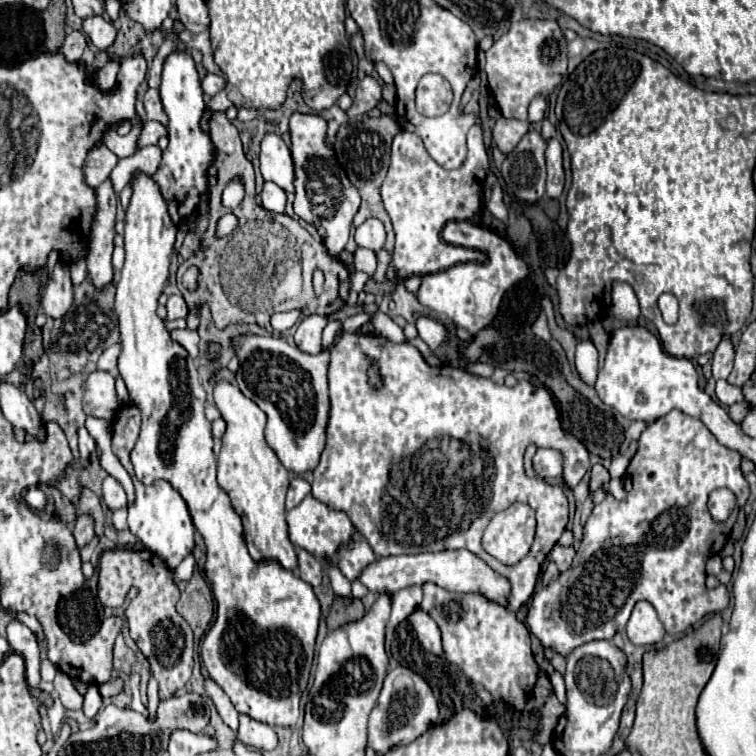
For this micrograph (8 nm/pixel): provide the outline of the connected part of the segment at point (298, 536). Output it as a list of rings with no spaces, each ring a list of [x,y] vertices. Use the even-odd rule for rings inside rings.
[[[307,495],[295,509],[287,511],[287,525],[289,525],[289,537],[295,547],[301,547],[321,561],[333,559],[337,549],[347,543],[355,531],[349,517],[343,511],[333,511],[325,503],[317,501],[313,495]]]

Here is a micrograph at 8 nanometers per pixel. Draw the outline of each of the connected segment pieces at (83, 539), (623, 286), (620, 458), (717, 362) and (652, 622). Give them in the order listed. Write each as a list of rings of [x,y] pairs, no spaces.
[[[79,515],[77,517],[75,529],[73,529],[73,537],[75,537],[79,549],[83,549],[95,537],[95,533],[93,533],[93,519],[89,515]]]
[[[615,283],[613,285],[613,305],[611,311],[617,319],[627,323],[637,323],[639,319],[639,303],[635,297],[635,291],[627,283]]]
[[[634,441],[630,444],[628,449],[624,453],[618,455],[612,459],[611,465],[608,468],[610,477],[612,479],[613,478],[621,479],[625,476],[627,467],[630,463],[630,460],[636,453],[637,448],[638,448],[638,441]]]
[[[723,335],[721,343],[713,351],[713,379],[727,379],[731,369],[733,369],[733,357],[735,357],[735,347],[731,341],[731,335]]]
[[[639,601],[633,607],[631,619],[627,623],[627,635],[633,645],[655,645],[663,639],[665,629],[649,601]]]

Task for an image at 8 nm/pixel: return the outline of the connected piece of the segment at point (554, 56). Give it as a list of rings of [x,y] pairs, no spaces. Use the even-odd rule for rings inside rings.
[[[523,19],[511,25],[487,51],[487,81],[503,117],[527,119],[527,107],[535,95],[549,95],[567,71],[567,41],[551,19]]]

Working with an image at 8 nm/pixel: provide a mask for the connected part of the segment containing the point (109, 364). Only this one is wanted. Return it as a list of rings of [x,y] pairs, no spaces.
[[[111,345],[109,349],[105,349],[97,361],[97,367],[101,371],[109,371],[109,373],[115,373],[117,371],[117,357],[119,357],[119,351],[121,351],[121,345]]]

